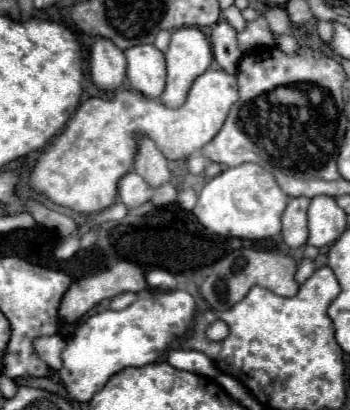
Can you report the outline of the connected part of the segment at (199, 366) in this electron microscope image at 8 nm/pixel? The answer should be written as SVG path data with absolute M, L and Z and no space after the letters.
M172 350L168 354L168 362L174 368L190 370L190 372L196 372L196 374L206 376L206 378L216 378L220 374L220 370L214 366L214 362L198 350Z

